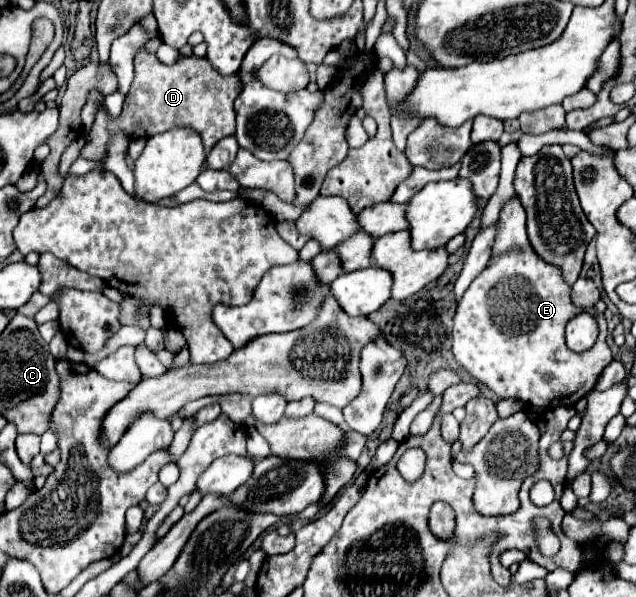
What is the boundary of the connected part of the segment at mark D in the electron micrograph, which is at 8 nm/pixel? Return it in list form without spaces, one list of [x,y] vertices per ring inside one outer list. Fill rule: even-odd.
[[[139,49],[135,55],[135,79],[125,95],[123,111],[119,117],[111,117],[103,103],[103,93],[89,91],[87,101],[97,101],[99,111],[95,113],[93,127],[89,131],[91,141],[83,147],[81,157],[101,161],[107,157],[107,143],[111,141],[111,135],[123,133],[127,139],[139,139],[139,137],[151,137],[157,133],[167,131],[171,125],[189,125],[193,127],[201,137],[205,151],[209,153],[211,147],[221,141],[227,135],[233,135],[236,128],[236,113],[234,101],[241,93],[241,79],[239,73],[221,75],[217,69],[213,69],[207,59],[199,59],[195,55],[179,57],[175,65],[163,65],[155,59],[153,53],[145,53]]]

